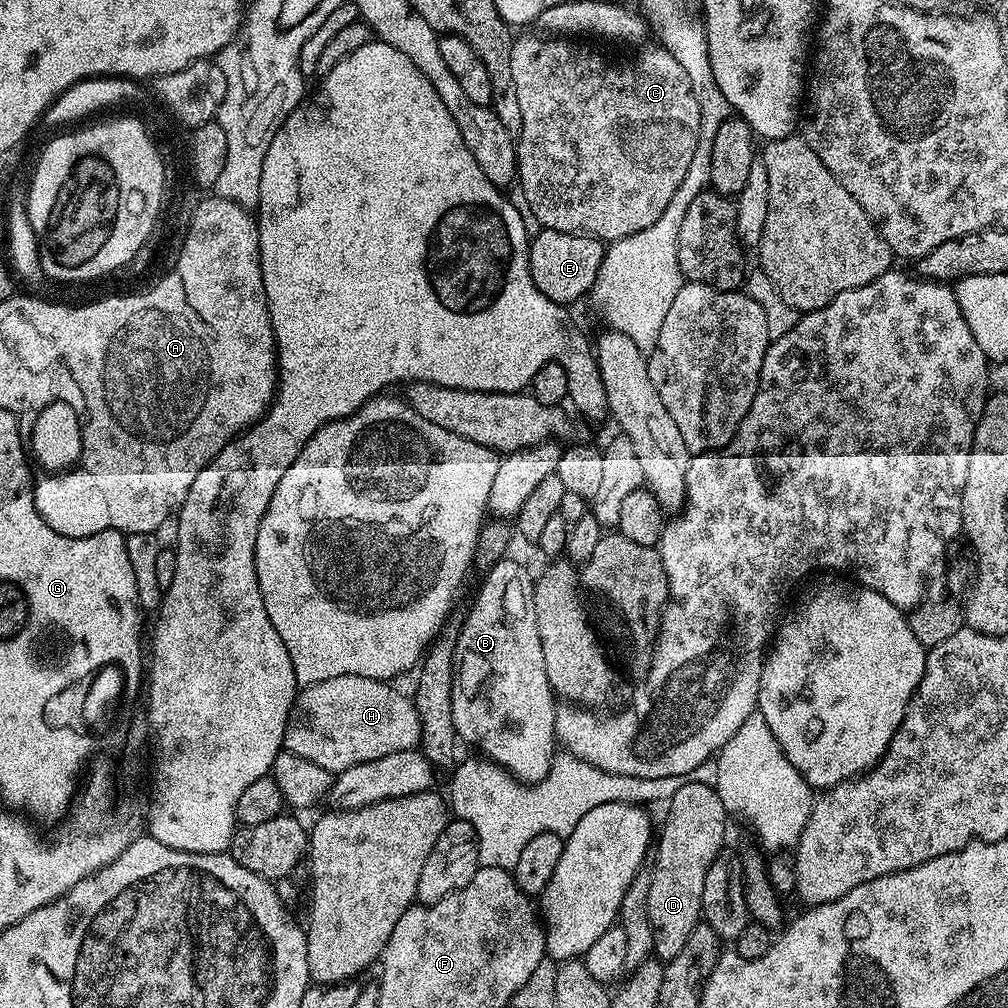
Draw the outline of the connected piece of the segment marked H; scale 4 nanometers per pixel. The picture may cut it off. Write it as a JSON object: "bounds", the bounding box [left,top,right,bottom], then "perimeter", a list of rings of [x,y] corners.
{"bounds":[283,674,420,774],"perimeter":[[[342,674],[342,678],[326,678],[326,682],[301,687],[286,722],[283,751],[306,759],[331,774],[339,774],[359,763],[372,762],[395,751],[415,749],[420,743],[420,719],[416,705],[392,687],[387,680],[362,678],[354,674]]]}

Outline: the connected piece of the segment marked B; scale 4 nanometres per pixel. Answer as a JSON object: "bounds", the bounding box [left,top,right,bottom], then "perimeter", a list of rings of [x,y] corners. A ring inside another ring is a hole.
{"bounds":[452,558,558,785],"perimeter":[[[513,558],[499,560],[493,568],[487,569],[483,573],[484,581],[480,584],[480,589],[476,592],[476,601],[472,604],[472,609],[468,612],[468,617],[464,620],[464,625],[459,625],[456,638],[456,659],[454,661],[454,671],[452,674],[452,713],[454,714],[454,726],[457,737],[468,744],[473,744],[476,748],[481,748],[483,755],[492,763],[500,765],[504,771],[515,776],[517,780],[529,785],[537,784],[540,780],[545,780],[552,765],[552,760],[558,755],[558,741],[556,739],[556,710],[558,707],[557,697],[550,686],[550,678],[546,674],[546,662],[542,654],[542,638],[538,638],[538,622],[536,621],[536,611],[532,601],[532,590],[534,587],[533,573],[528,573],[518,561]]]}

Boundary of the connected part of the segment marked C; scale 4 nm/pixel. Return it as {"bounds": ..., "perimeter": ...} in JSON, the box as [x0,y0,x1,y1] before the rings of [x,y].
{"bounds":[510,36,700,242],"perimeter":[[[536,36],[513,39],[510,54],[510,70],[514,74],[514,86],[518,89],[518,103],[522,109],[522,130],[516,140],[516,174],[518,189],[532,211],[531,219],[541,228],[569,232],[575,236],[593,236],[605,242],[621,240],[630,234],[638,234],[638,230],[646,230],[646,226],[654,226],[654,222],[662,218],[666,206],[670,206],[674,190],[678,190],[682,178],[686,178],[686,169],[690,167],[690,158],[694,158],[694,146],[698,146],[700,137],[698,98],[694,98],[686,70],[682,70],[674,54],[670,54],[663,46],[644,48],[625,64],[611,64],[604,60],[602,53],[591,52],[584,44],[575,44],[572,41],[575,39],[548,39],[552,40],[539,40]]]}

